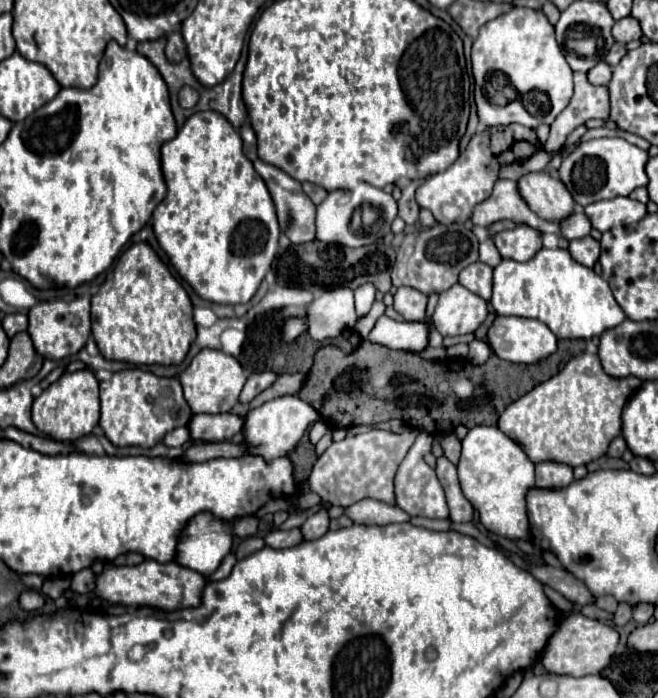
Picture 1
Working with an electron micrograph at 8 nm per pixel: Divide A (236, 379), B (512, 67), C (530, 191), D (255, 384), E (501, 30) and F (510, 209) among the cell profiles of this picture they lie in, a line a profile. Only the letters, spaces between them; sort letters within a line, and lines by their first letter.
A
B E
C
D
F

